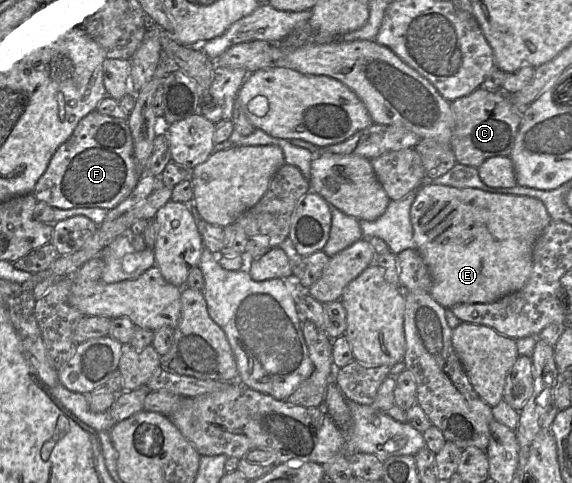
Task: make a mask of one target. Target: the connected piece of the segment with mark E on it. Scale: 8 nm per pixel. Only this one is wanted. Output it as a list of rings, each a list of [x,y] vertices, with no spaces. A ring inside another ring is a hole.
[[[430,181],[416,191],[410,219],[415,250],[421,255],[432,280],[430,295],[445,309],[464,303],[492,303],[521,290],[531,276],[534,245],[552,221],[544,204],[533,197],[497,194],[477,188],[459,189]]]

